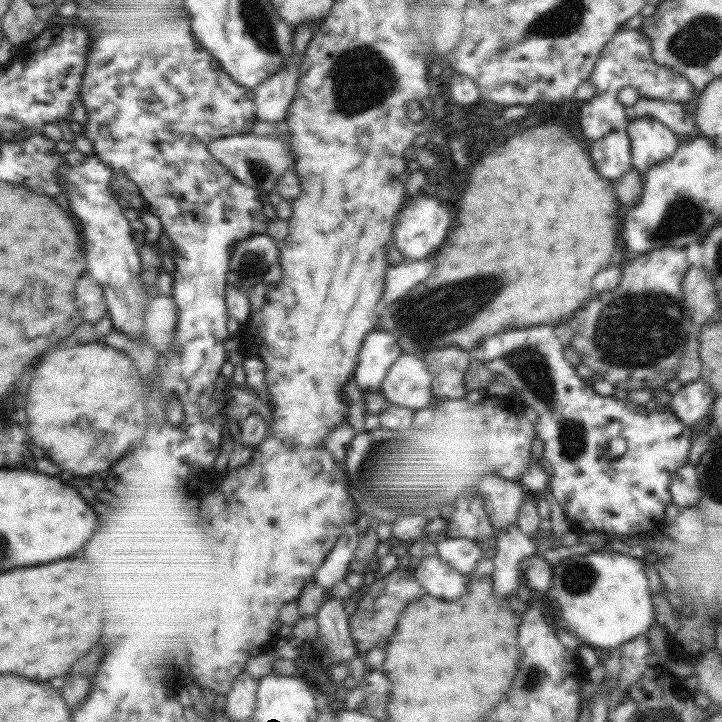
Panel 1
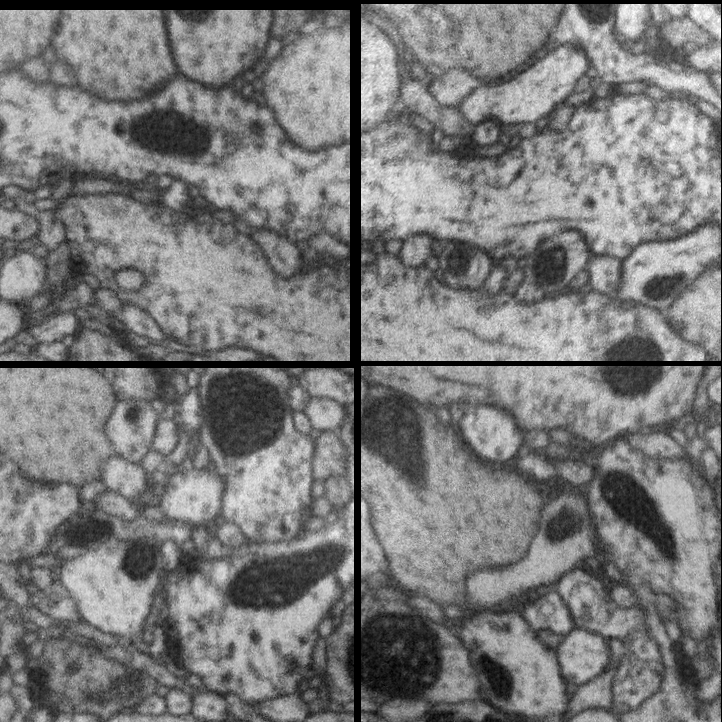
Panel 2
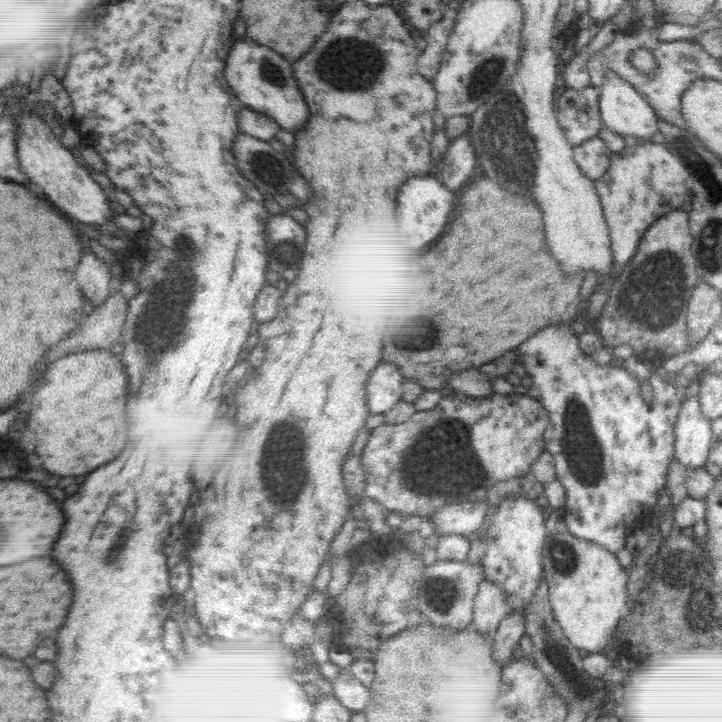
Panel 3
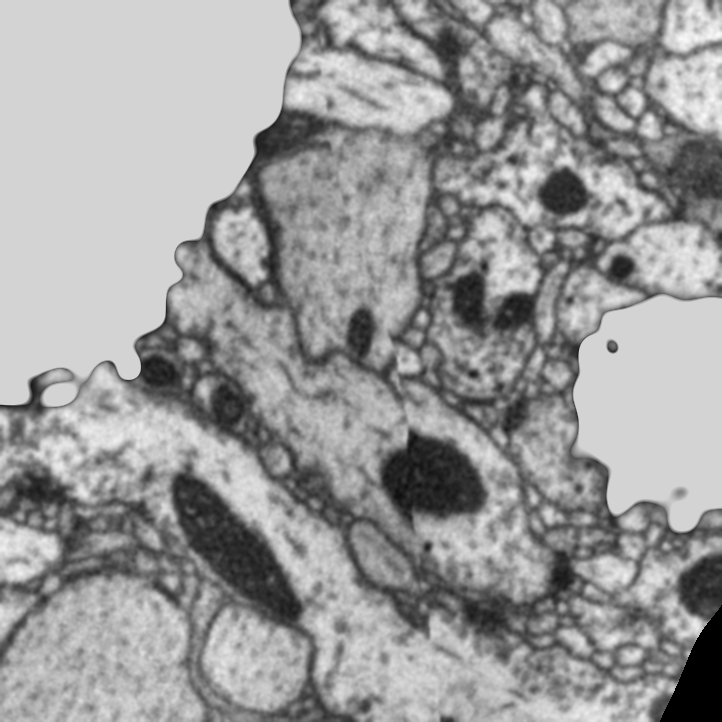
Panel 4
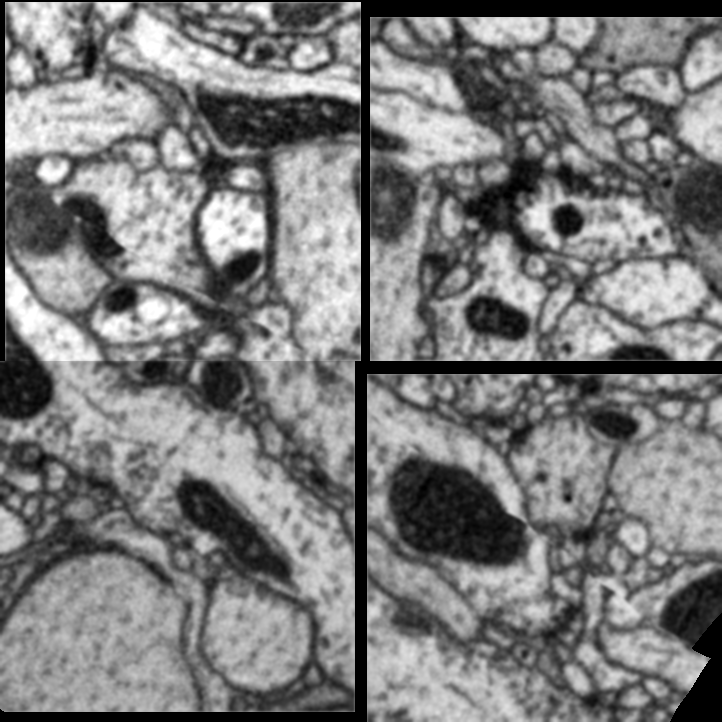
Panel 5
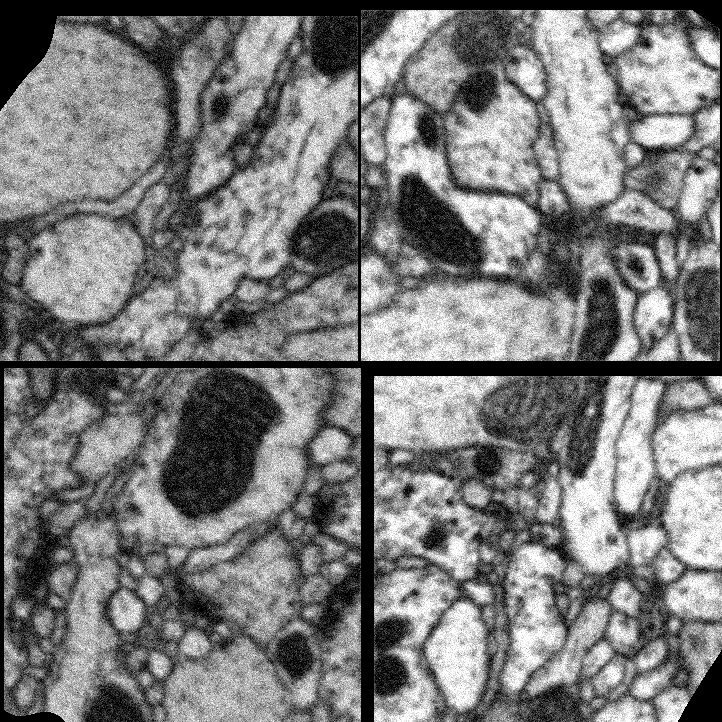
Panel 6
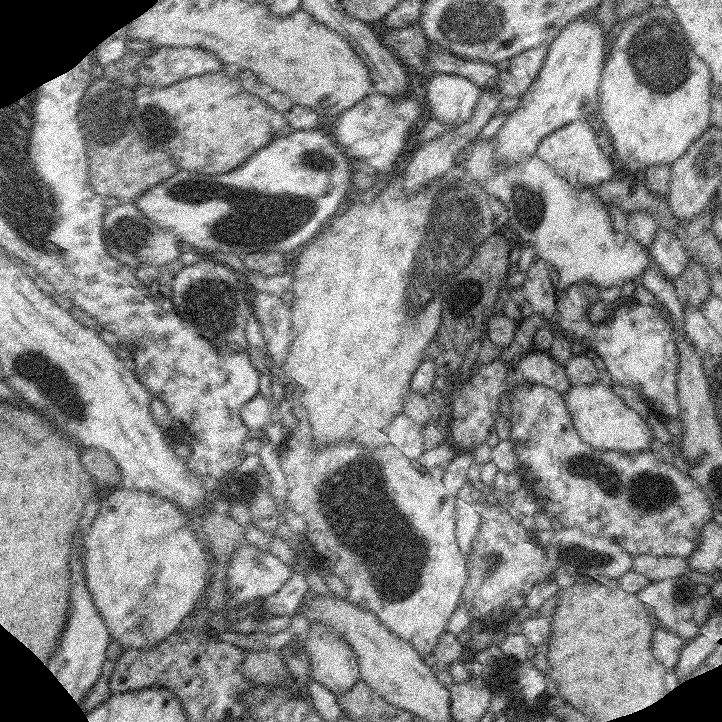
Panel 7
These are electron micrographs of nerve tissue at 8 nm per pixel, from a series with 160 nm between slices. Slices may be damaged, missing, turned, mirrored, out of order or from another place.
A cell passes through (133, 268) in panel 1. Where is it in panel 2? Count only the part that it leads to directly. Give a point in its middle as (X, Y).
(538, 92)

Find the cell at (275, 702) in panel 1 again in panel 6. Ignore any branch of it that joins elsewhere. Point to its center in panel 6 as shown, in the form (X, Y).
(126, 612)

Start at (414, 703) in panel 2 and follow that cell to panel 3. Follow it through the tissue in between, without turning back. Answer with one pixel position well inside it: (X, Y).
(706, 308)

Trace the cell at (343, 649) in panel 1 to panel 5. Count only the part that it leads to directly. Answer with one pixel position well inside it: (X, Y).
(633, 534)

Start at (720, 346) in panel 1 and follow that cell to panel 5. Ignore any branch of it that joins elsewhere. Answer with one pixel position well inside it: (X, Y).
(651, 23)

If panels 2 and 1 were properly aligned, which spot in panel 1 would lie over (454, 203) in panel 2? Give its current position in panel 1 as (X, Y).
(200, 271)

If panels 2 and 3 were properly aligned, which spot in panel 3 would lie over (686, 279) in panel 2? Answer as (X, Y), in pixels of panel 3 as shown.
(254, 32)

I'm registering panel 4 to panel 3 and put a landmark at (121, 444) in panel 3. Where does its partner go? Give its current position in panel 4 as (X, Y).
(304, 630)

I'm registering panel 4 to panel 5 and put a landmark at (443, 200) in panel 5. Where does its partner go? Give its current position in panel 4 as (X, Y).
(444, 170)

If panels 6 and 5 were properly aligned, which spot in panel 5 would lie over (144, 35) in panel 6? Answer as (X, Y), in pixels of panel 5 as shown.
(16, 577)

